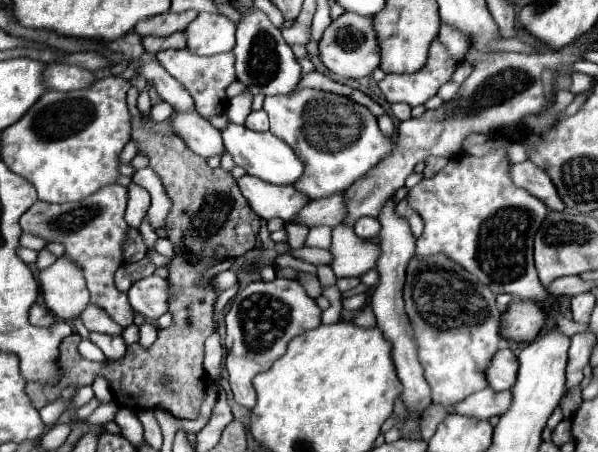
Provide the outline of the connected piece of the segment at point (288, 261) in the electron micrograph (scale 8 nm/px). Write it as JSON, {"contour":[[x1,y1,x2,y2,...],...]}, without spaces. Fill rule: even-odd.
{"contour":[[282,254,274,259,274,265,277,267,290,267,297,271,305,273,316,274,317,269,314,264,307,263,303,260,294,258,290,254]]}

